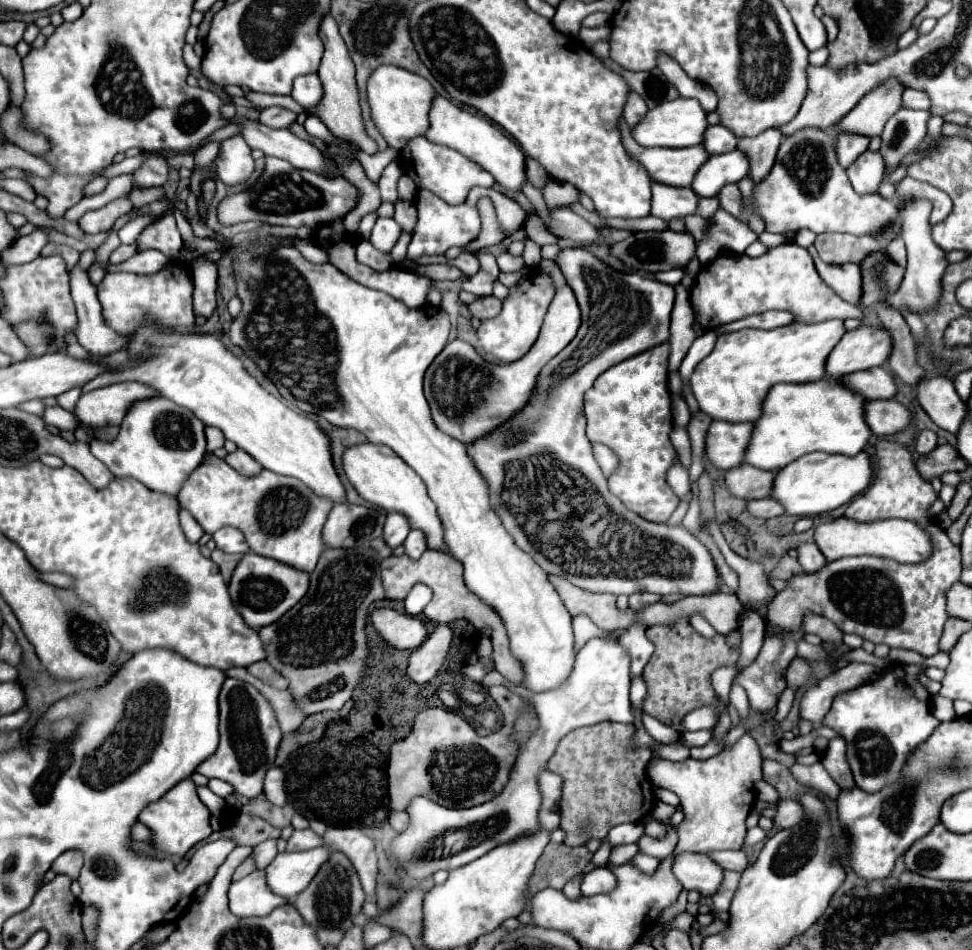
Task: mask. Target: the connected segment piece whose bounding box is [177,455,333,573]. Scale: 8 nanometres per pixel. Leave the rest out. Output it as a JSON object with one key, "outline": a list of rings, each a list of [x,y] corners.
{"outline":[[[211,455],[193,471],[193,475],[189,475],[177,499],[197,519],[205,533],[213,535],[225,525],[237,527],[245,535],[245,541],[253,553],[273,557],[301,571],[311,573],[325,549],[321,529],[333,501],[319,497],[305,483],[293,477],[283,477],[269,469],[247,477],[237,473],[223,459]]]}

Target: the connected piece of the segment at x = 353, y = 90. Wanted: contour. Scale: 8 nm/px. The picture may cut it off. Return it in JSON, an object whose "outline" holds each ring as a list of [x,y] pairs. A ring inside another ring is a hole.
{"outline":[[[327,13],[319,25],[319,37],[323,41],[323,59],[321,59],[321,83],[323,83],[323,99],[317,107],[309,112],[317,115],[327,129],[349,143],[355,143],[357,147],[361,147],[365,153],[373,155],[377,153],[377,143],[365,133],[363,121],[361,121],[361,107],[359,107],[359,97],[357,97],[357,85],[355,85],[355,65],[349,57],[349,51],[345,47],[345,41],[341,39],[339,31],[337,31],[337,23],[331,17],[331,13]]]}

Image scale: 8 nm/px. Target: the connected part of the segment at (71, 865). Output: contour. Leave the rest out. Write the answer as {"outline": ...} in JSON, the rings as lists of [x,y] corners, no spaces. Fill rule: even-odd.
{"outline":[[[65,851],[59,859],[53,861],[51,871],[55,871],[57,875],[67,875],[67,877],[71,877],[75,881],[79,877],[81,863],[83,863],[83,859],[81,859],[79,851]]]}

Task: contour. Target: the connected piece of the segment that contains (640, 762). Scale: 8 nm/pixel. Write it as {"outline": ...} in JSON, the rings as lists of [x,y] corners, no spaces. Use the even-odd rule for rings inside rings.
{"outline":[[[613,721],[575,729],[571,733],[571,745],[567,745],[567,761],[555,761],[555,773],[563,777],[559,829],[565,831],[565,841],[573,841],[571,845],[579,847],[589,839],[603,839],[609,829],[619,823],[641,821],[655,805],[653,785],[645,777],[645,765],[652,753],[633,744],[634,731],[632,724]],[[587,821],[593,823],[593,827],[579,833]]]}

